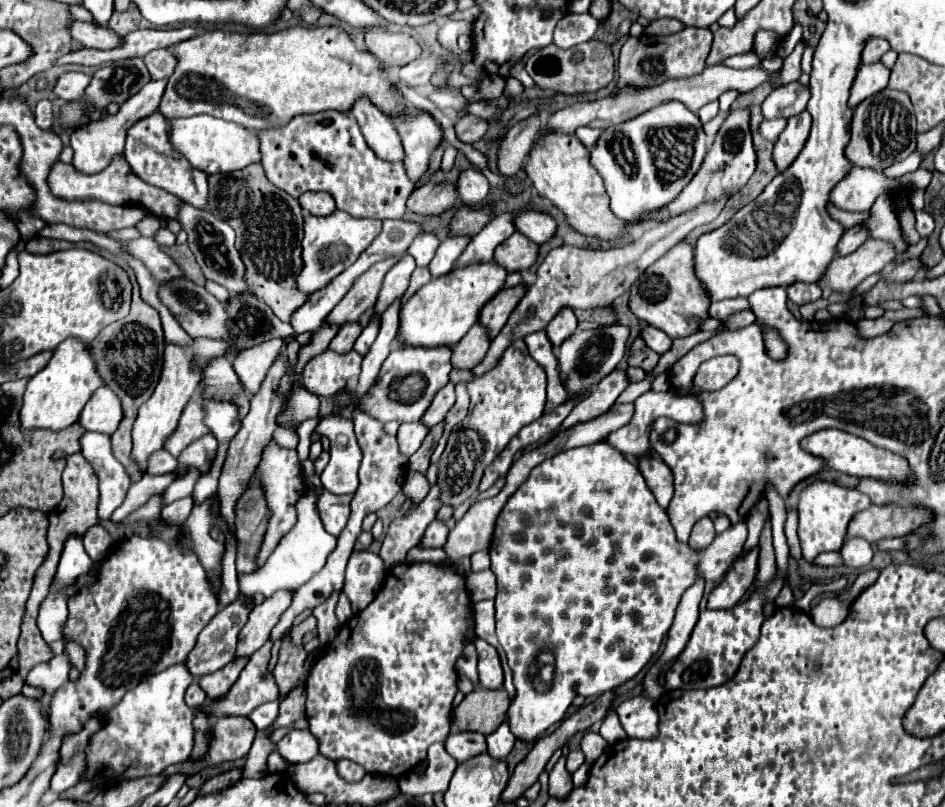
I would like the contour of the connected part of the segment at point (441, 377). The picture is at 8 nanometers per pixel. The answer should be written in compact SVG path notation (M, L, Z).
M437 346L437 348L397 348L393 350L381 366L381 376L375 384L367 390L367 394L359 396L353 390L341 390L333 396L333 406L353 406L379 422L417 422L425 410L429 408L435 394L449 382L451 372L451 346Z

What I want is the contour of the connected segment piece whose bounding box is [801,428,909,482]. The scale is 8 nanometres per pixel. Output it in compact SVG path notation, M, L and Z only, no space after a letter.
M831 428L819 430L811 436L807 436L801 442L801 448L823 458L829 468L851 474L851 476L871 476L871 478L891 480L891 482L903 482L909 478L909 474L907 474L909 466L907 466L907 460L903 456L895 456L893 452L887 452L883 448L875 448L867 440L853 436L849 432L843 432L843 430L831 430Z

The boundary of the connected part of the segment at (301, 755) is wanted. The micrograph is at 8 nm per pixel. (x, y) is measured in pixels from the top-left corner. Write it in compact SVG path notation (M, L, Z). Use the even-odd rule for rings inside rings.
M293 728L279 740L277 750L285 760L299 764L299 762L313 760L319 754L319 744L317 744L315 736L311 736L311 730Z

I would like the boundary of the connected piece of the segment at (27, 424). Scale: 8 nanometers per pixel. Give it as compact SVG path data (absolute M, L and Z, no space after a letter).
M67 338L57 346L49 364L29 380L27 390L23 394L23 408L19 412L21 428L29 430L45 428L57 432L71 426L73 422L77 422L85 402L101 386L103 380L97 374L95 364L89 356L89 346L77 338Z

